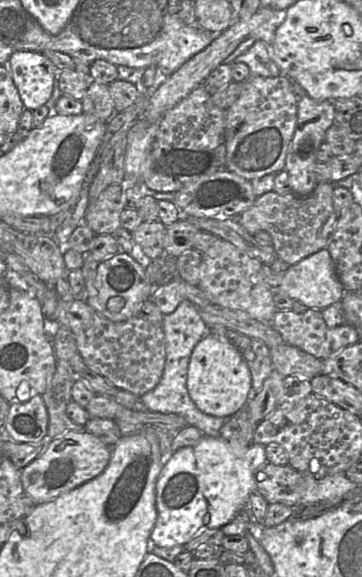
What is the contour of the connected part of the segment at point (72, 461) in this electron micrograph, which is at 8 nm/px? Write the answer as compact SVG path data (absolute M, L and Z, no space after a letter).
M86 430L68 431L47 440L47 448L21 471L24 491L37 504L48 502L99 476L108 466L112 448Z

